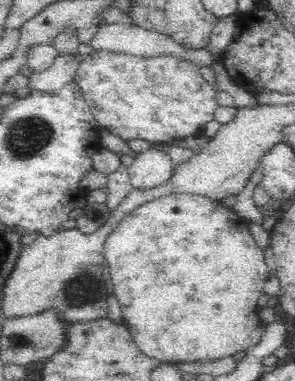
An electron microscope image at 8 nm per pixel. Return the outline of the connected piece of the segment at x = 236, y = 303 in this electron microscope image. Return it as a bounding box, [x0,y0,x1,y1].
[104,191,270,362]

